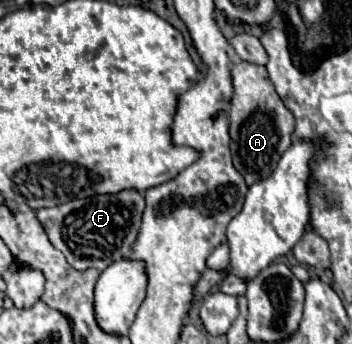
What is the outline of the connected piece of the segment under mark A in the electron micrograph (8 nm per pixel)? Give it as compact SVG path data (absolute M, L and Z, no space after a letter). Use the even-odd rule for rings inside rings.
M239 62L233 66L231 76L233 76L233 92L235 92L235 96L231 98L231 108L229 108L229 134L231 134L233 164L243 174L247 184L255 184L255 182L267 178L275 170L281 154L291 146L291 134L295 130L295 116L283 104L283 100L277 96L275 86L271 84L271 80L267 76L265 66L251 64L251 62Z

